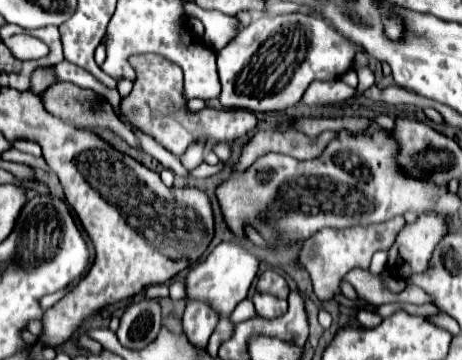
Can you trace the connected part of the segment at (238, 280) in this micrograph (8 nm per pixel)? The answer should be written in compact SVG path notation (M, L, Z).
M237 241L217 245L207 259L197 263L185 277L185 301L199 301L209 305L219 317L229 317L239 301L243 301L249 293L253 279L257 277L259 261L245 251L245 247Z

